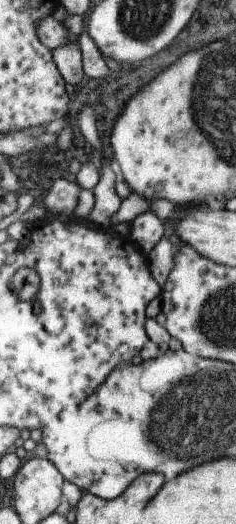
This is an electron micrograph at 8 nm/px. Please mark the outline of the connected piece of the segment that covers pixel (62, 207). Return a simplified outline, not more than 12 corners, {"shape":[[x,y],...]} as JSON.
{"shape":[[56,179],[45,197],[45,209],[70,218],[81,188]]}

